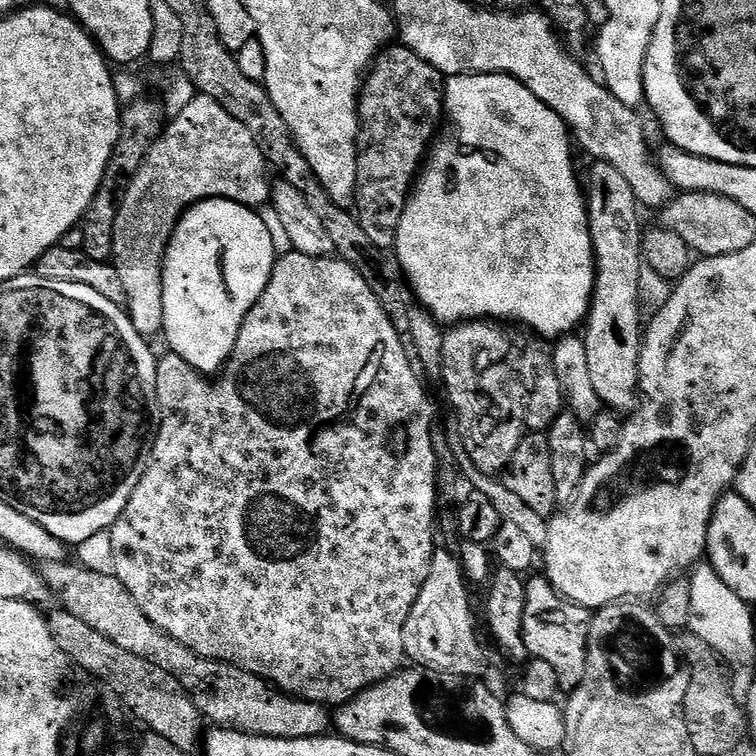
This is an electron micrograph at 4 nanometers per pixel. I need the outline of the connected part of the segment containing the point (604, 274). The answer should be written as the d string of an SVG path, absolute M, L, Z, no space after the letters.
M597 160L591 165L593 168L588 172L588 180L586 176L586 199L588 201L588 225L590 226L590 238L594 246L594 254L596 255L596 285L592 291L592 307L588 309L588 319L582 328L582 339L586 346L586 362L590 369L590 379L594 386L594 394L598 394L601 405L605 409L613 408L616 412L624 412L633 407L638 400L638 387L640 379L638 378L638 366L640 365L640 345L642 343L642 320L640 324L640 268L642 272L642 253L644 250L644 233L645 229L640 228L640 212L642 206L634 198L634 190L630 186L630 182L626 182L626 177L622 175L617 167L612 166L605 160Z

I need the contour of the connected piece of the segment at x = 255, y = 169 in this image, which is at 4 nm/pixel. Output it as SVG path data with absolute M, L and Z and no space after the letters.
M197 94L190 103L188 103L182 111L175 113L171 117L170 123L160 133L157 140L152 141L152 146L149 148L146 158L142 162L142 166L134 174L134 178L124 189L118 200L116 210L116 221L114 222L114 250L112 251L111 265L118 270L118 278L122 278L122 290L124 291L124 304L130 322L134 326L134 330L138 330L138 334L145 338L159 337L164 330L164 306L162 304L162 274L164 273L164 255L168 249L170 238L176 229L176 223L179 222L181 216L184 215L186 208L192 207L200 200L212 200L219 198L222 200L233 200L239 204L244 204L248 208L259 209L261 206L269 203L272 195L273 181L268 180L268 172L270 173L270 165L268 159L262 154L262 150L258 146L256 136L250 134L250 130L246 130L246 126L242 126L242 122L238 122L238 118L233 118L226 106L222 106L218 102L214 102L214 98Z

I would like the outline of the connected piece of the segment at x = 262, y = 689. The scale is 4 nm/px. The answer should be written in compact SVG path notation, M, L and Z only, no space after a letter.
M59 560L58 562L43 561L39 565L40 575L48 583L49 589L64 603L61 604L63 611L74 614L74 618L82 618L82 622L86 622L90 630L98 630L98 634L110 638L110 642L122 646L122 650L130 650L130 654L138 654L138 658L146 658L146 662L154 662L154 666L162 666L166 674L178 678L178 682L187 690L201 716L207 718L213 725L227 726L238 732L249 732L251 736L269 736L287 740L323 736L333 727L333 717L325 705L281 692L275 684L270 684L262 677L233 664L194 654L194 650L190 650L182 642L170 638L170 634L154 626L154 622L150 622L150 618L146 618L146 614L142 612L142 606L134 602L134 594L130 594L130 590L126 590L126 586L122 586L120 579L111 571L95 572L92 569L95 567L85 566L83 563L80 563L81 565L72 563L68 560Z

